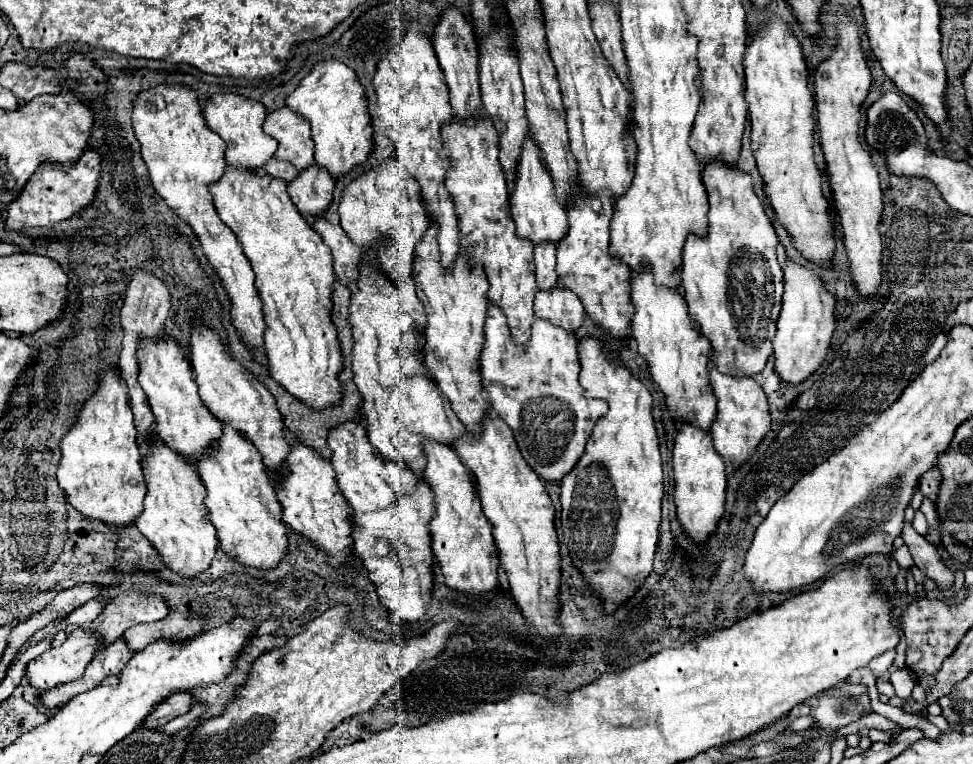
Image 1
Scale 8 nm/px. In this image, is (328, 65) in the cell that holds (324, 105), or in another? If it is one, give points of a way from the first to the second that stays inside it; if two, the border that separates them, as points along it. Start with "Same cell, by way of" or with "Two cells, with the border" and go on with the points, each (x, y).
Same cell, by way of (331, 89)

